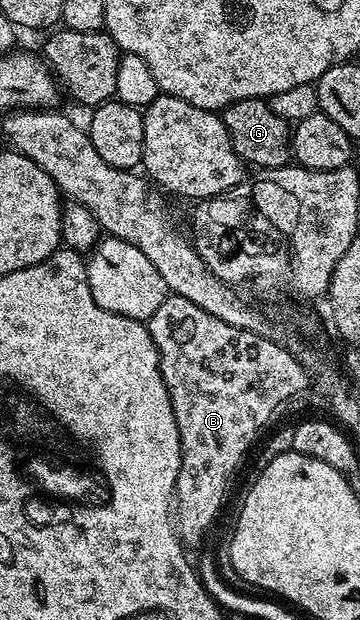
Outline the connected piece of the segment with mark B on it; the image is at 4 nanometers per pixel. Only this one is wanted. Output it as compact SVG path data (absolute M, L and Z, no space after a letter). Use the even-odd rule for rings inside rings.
M168 296L165 298L163 307L155 311L148 321L149 334L159 351L159 363L161 364L161 374L163 383L169 392L171 407L175 415L175 423L179 427L179 439L181 440L181 466L177 476L177 487L175 490L175 524L177 536L181 538L186 546L192 547L201 541L201 536L213 525L213 520L217 517L217 512L221 509L221 504L225 501L225 496L229 493L229 480L233 477L233 472L241 465L241 460L245 457L245 452L253 445L253 440L257 437L257 432L268 423L273 417L273 412L280 407L284 401L289 401L292 397L297 397L305 388L310 388L311 378L301 364L295 360L290 353L271 339L263 339L259 335L251 335L251 331L239 331L239 327L231 327L231 323L223 323L223 319L215 319L215 315L207 315L203 307L195 307L191 299Z

